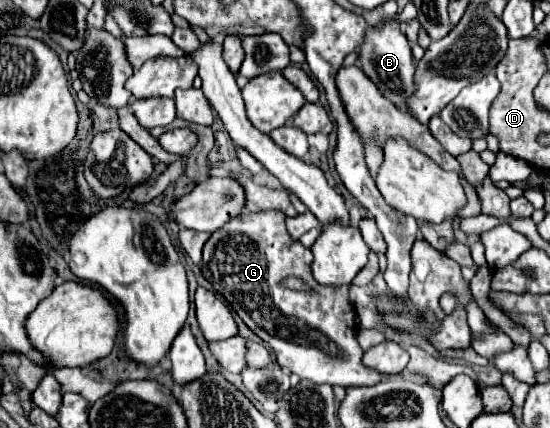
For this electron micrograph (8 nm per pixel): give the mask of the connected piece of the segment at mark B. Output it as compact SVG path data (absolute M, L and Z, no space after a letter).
M382 23L378 29L366 31L366 43L358 47L360 53L360 67L366 71L366 75L376 83L376 87L382 91L386 99L390 99L398 109L406 109L406 99L416 91L414 85L414 57L410 43L400 27L394 27L394 23Z

